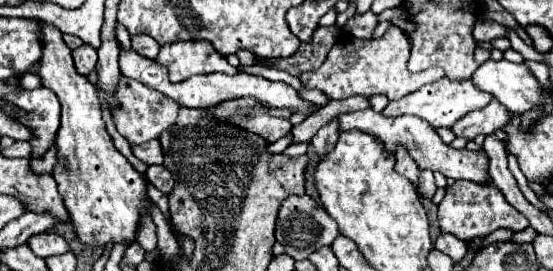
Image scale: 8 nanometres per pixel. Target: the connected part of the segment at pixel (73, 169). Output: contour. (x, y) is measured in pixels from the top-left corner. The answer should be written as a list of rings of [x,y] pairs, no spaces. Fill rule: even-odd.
[[[42,22],[44,54],[40,58],[42,86],[56,92],[62,104],[62,122],[56,134],[58,164],[52,176],[58,182],[60,196],[70,214],[70,222],[78,240],[90,248],[106,248],[108,244],[132,244],[144,216],[152,216],[154,202],[148,196],[148,182],[142,174],[116,150],[102,122],[102,110],[96,88],[76,72],[72,50],[62,40],[56,26]]]

